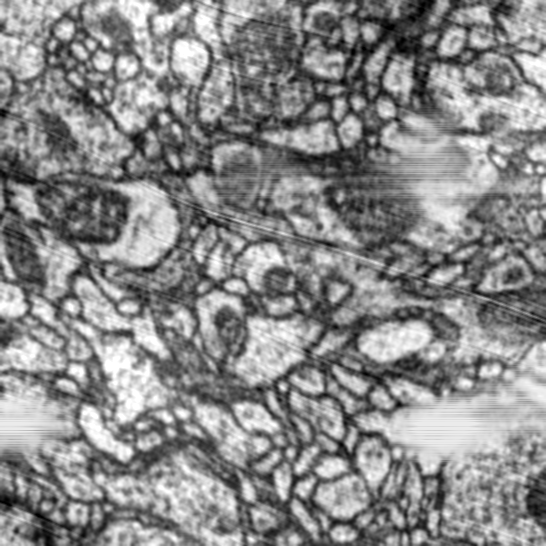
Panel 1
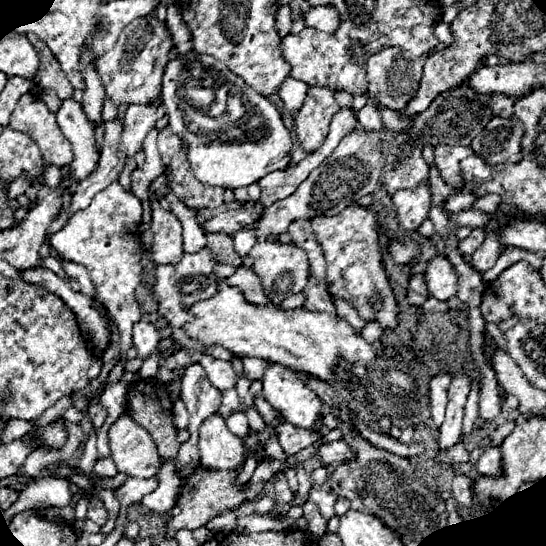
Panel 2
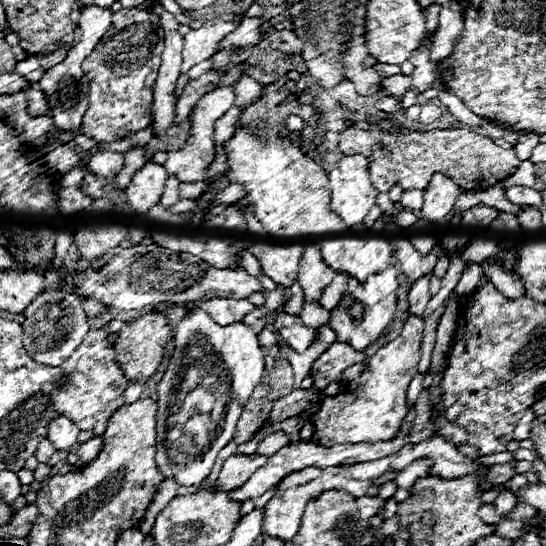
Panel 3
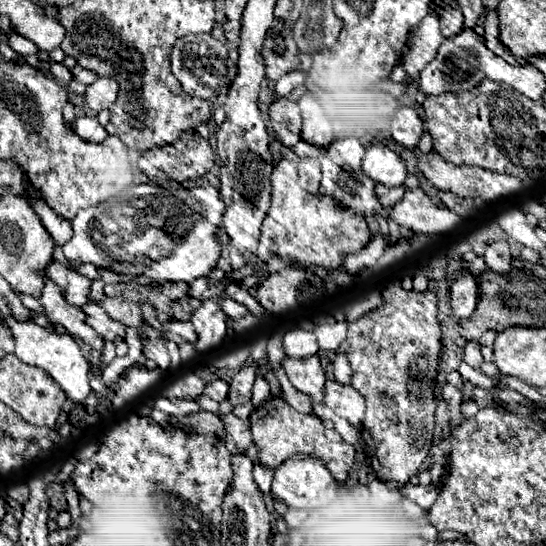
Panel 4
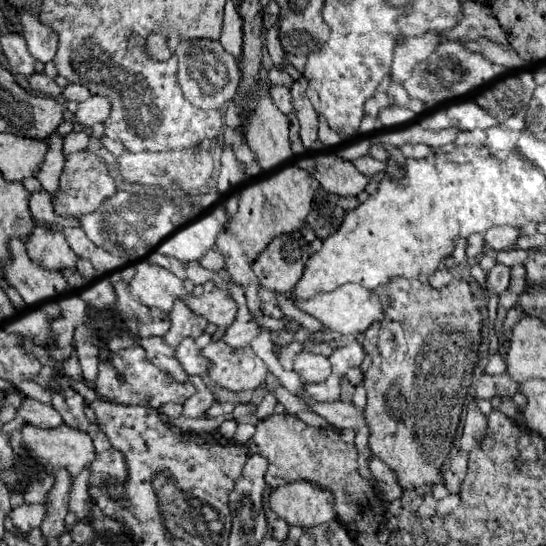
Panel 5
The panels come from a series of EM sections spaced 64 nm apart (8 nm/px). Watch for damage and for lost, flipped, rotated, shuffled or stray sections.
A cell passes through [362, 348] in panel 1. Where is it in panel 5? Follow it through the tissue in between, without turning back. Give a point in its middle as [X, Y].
[349, 310]

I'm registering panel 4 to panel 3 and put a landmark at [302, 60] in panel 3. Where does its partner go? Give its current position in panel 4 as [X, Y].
[484, 264]

